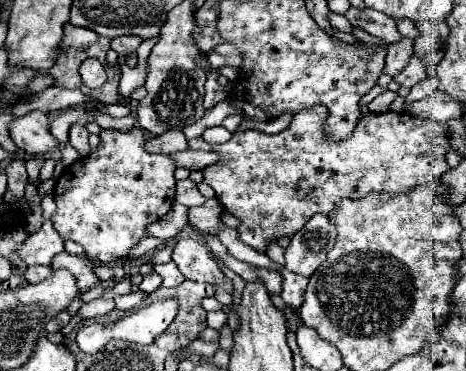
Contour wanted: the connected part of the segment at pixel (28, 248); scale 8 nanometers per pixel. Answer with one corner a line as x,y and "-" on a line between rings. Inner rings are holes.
47,194
41,200
41,208
43,208
43,226
35,234
29,234
27,240
17,250
17,256
23,258
27,266
33,264
49,266
53,256
63,252
63,238
55,232
51,222
51,214
57,210
51,194

